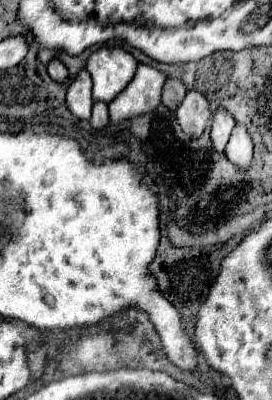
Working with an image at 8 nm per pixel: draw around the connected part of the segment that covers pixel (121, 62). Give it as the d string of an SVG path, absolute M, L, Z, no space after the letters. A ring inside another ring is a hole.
M119 46L93 52L87 60L87 72L93 78L93 100L105 104L113 102L113 98L117 98L117 94L133 80L135 70L137 60Z

